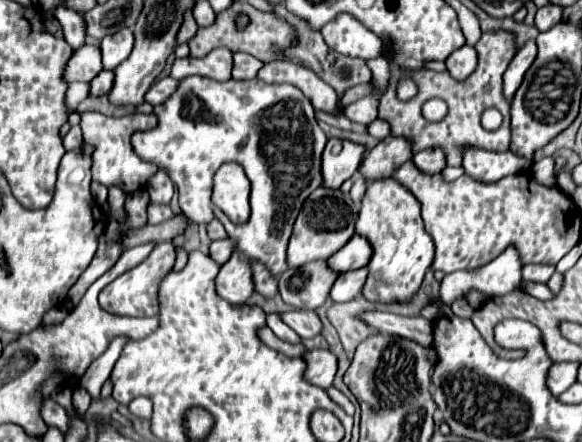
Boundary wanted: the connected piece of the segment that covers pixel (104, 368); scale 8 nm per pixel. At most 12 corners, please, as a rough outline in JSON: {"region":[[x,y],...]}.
{"region":[[115,337],[107,351],[91,363],[81,387],[99,397],[129,337]]}

